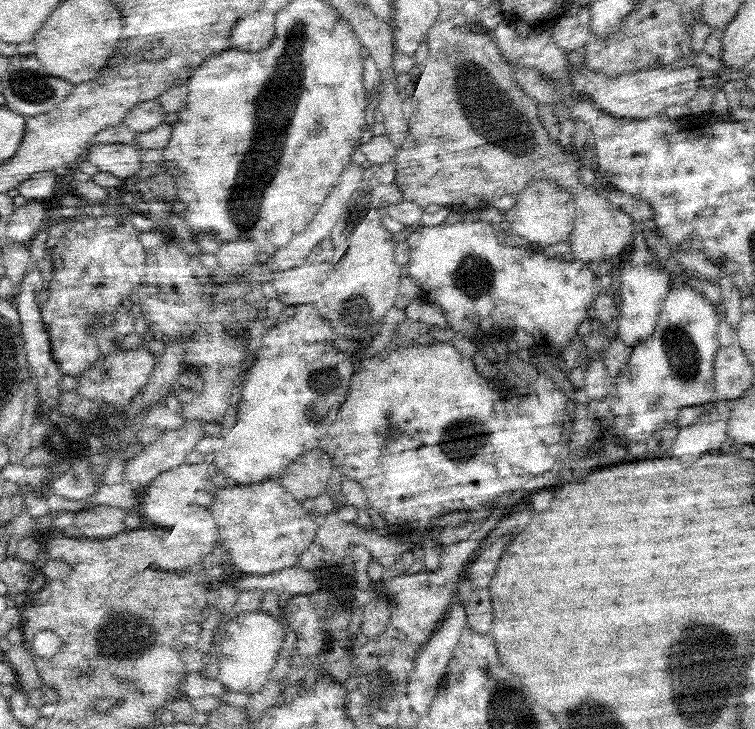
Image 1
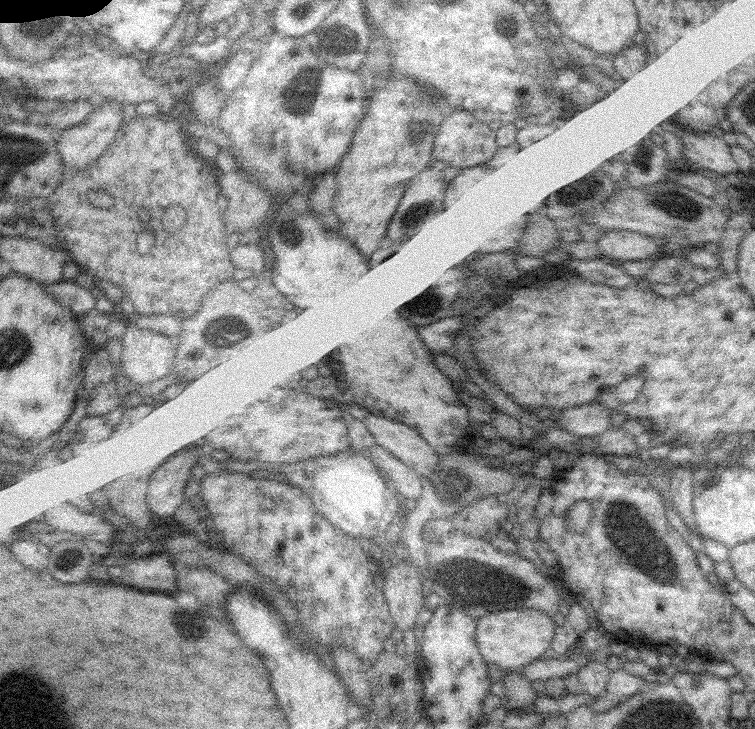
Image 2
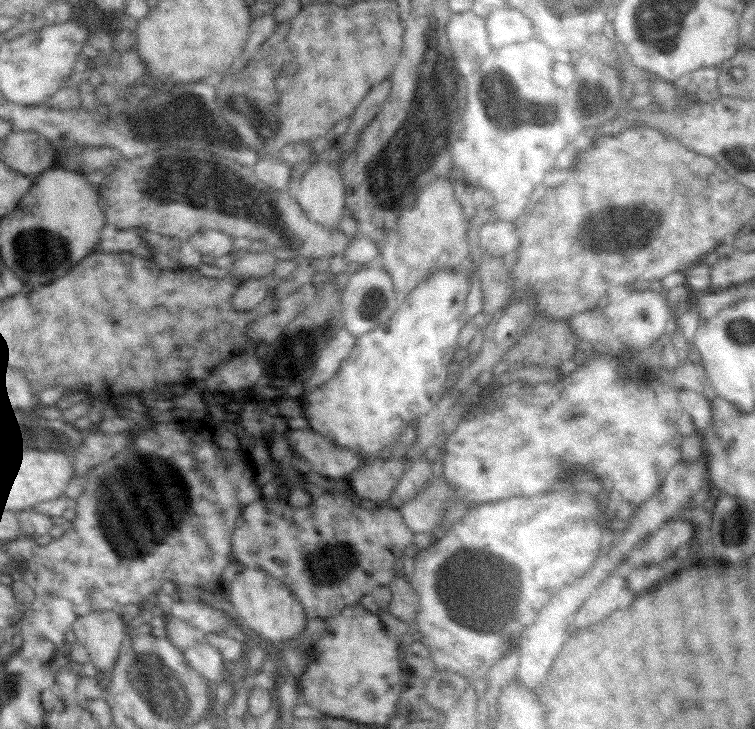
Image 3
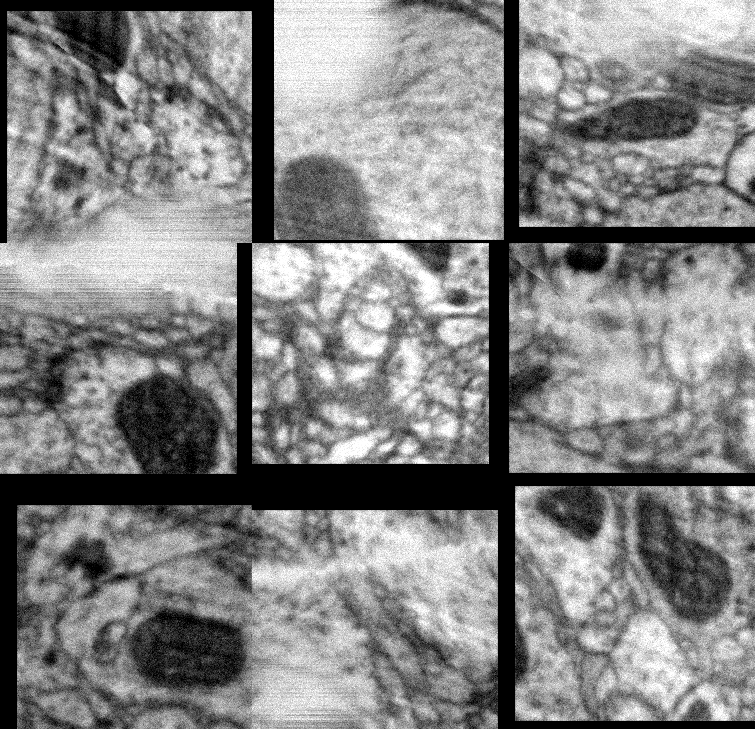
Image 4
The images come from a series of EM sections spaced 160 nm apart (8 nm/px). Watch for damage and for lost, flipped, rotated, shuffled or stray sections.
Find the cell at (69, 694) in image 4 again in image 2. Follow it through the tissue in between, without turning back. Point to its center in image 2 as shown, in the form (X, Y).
(44, 263)

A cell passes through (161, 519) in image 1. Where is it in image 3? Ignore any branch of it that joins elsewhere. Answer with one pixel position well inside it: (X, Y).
(263, 604)

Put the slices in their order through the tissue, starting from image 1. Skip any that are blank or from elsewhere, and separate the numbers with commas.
1, 4, 3, 2

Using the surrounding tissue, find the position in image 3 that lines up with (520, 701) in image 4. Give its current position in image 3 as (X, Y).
(566, 288)

